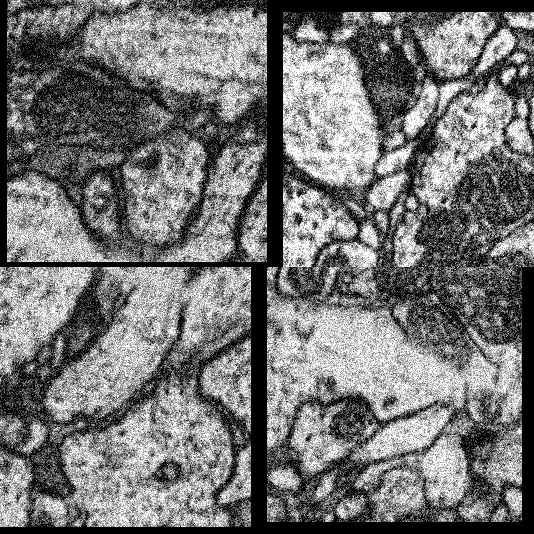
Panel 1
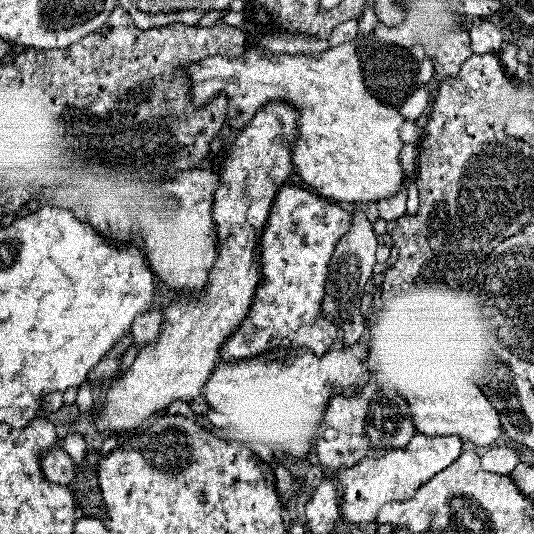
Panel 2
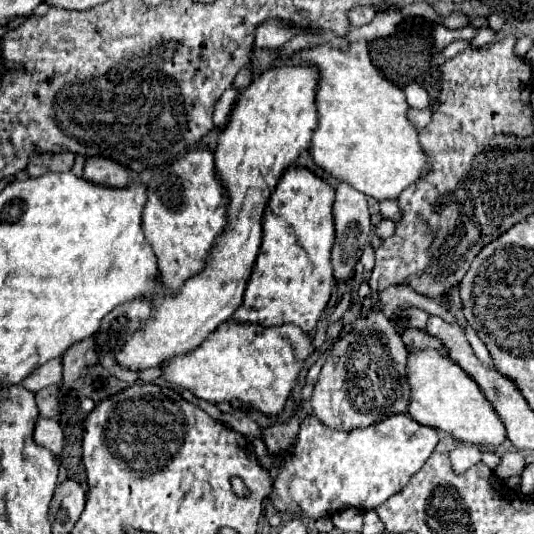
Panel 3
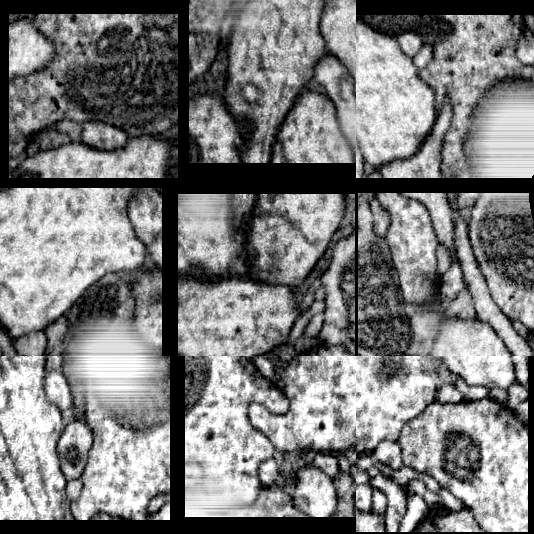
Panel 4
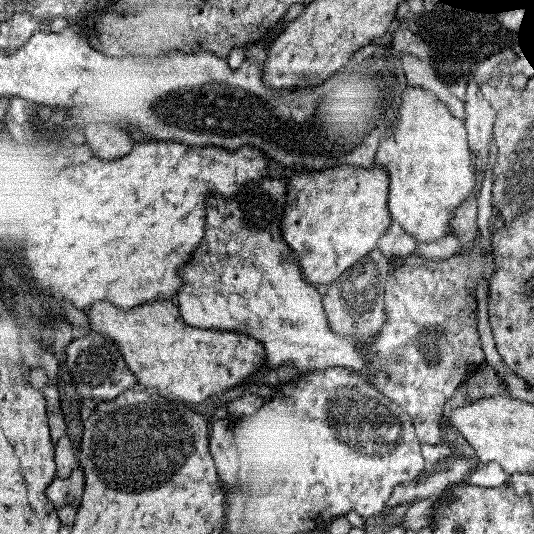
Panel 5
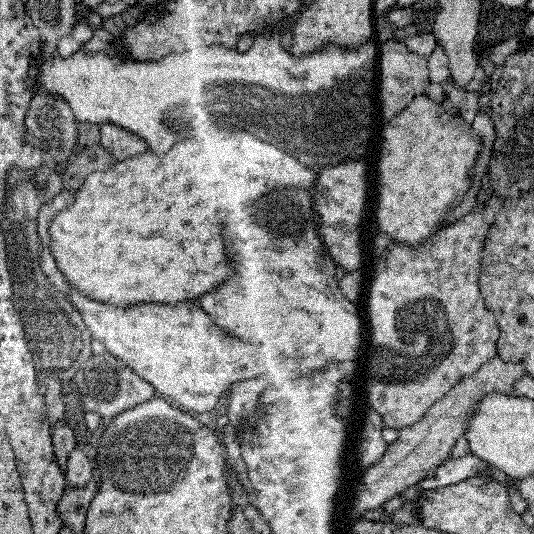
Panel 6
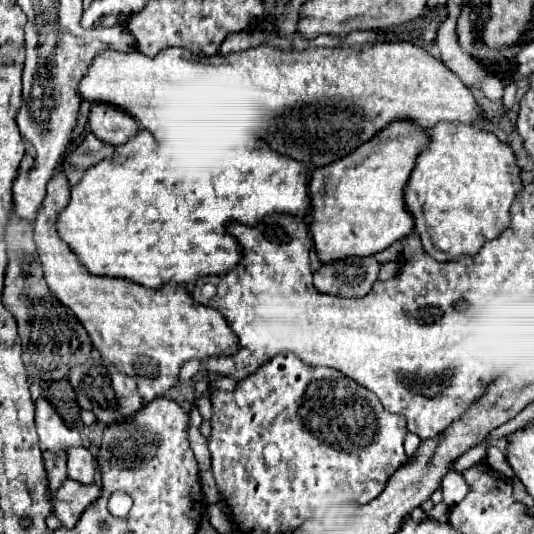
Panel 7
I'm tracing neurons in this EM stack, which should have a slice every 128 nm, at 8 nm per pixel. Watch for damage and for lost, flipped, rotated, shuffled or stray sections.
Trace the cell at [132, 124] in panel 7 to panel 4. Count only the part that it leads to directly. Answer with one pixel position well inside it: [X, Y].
[95, 134]

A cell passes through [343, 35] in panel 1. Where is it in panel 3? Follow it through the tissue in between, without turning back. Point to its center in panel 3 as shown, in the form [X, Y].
[360, 16]

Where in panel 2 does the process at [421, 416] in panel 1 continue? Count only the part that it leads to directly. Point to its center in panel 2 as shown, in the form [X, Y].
[372, 484]

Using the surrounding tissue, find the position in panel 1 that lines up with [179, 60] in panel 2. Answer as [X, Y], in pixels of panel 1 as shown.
[182, 27]

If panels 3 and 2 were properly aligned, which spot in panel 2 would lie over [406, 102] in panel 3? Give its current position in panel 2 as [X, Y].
[406, 113]

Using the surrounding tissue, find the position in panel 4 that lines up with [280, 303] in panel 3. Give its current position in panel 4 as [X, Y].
[277, 265]

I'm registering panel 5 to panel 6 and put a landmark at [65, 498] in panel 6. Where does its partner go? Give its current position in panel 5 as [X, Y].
[57, 491]

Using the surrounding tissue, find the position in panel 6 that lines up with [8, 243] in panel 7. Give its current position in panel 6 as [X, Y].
[17, 250]

